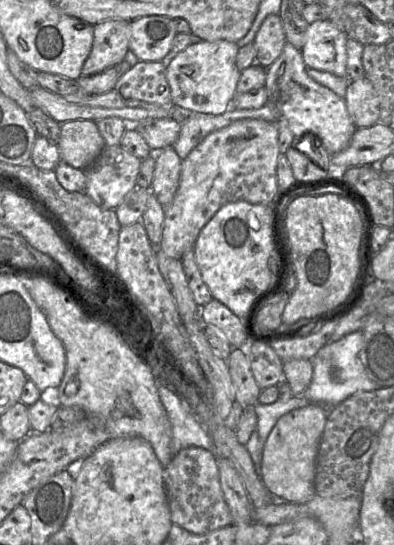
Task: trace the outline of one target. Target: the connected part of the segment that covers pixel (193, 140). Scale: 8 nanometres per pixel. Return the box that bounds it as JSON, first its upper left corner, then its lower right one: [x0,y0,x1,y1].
[173,102,282,160]

